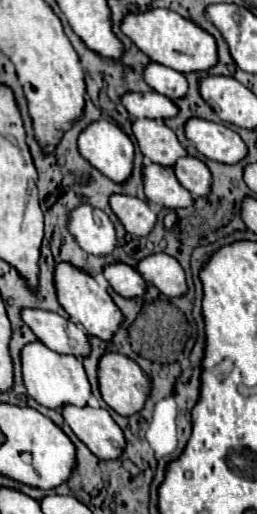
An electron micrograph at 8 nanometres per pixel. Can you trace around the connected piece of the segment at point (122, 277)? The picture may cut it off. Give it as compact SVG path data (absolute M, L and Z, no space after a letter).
M111 264L105 268L103 276L109 280L111 288L123 298L135 300L135 298L141 298L147 290L143 276L127 264Z

